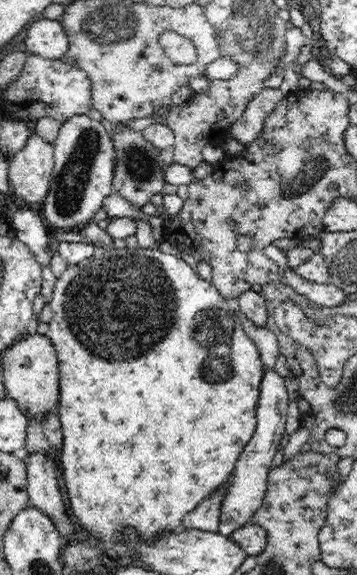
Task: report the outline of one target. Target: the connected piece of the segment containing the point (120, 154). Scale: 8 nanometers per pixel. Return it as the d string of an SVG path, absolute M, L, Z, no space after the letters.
M125 123L112 125L111 141L116 154L114 165L113 190L122 198L139 208L150 203L154 194L162 193L167 182L162 176L166 164L160 160L160 149L156 149L146 137L143 131L134 131Z

